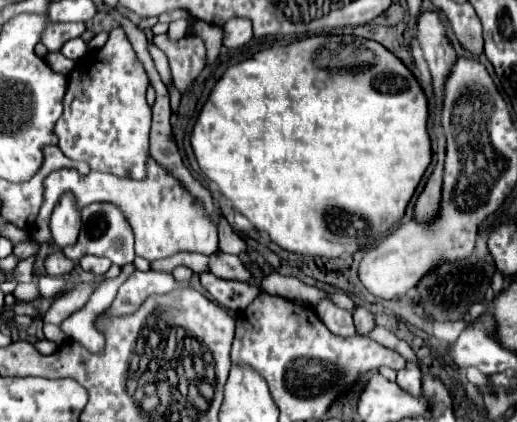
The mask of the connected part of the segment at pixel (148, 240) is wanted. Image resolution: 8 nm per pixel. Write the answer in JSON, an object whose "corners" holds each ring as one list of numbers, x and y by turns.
{"corners":[[151,160,151,164,147,164,147,178,139,180,139,182,137,180,121,180,117,176,103,174,103,172,89,172,87,176,81,176,73,168,63,168,63,170,51,172,45,178,43,188,45,188,43,190,43,206,39,210,35,230,33,230,33,236,39,242,51,240,49,238,51,210,61,200,63,194,71,192,79,210,83,210,83,208,87,208,87,204,95,204,95,202,109,202,109,204,115,204,117,208,121,208,121,212,125,214,127,222,133,228,137,256,141,256,149,262,173,256,177,252,199,252,199,254,209,256,219,250,219,238,217,238,215,224,211,224,211,220,203,212,201,204,197,204,197,200,193,196,189,196,189,192,185,192,185,188,181,188,181,184,173,176,169,176,169,172,165,172,153,160]]}

